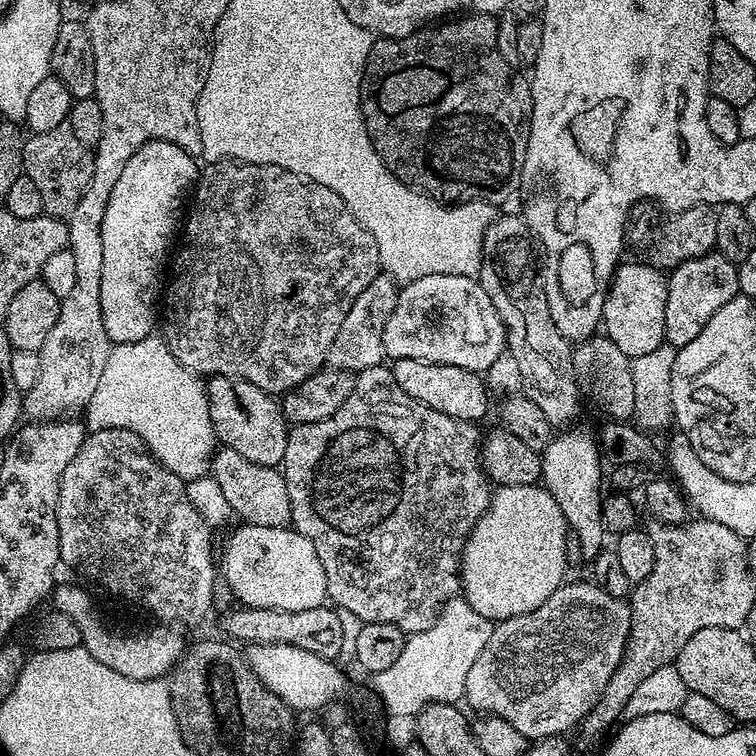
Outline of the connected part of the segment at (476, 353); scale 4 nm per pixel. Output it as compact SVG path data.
M429 274L427 278L418 278L418 282L410 282L399 289L394 314L390 314L384 331L384 354L389 361L425 360L431 364L462 366L471 372L484 374L490 366L494 366L498 354L504 351L504 323L479 279L458 274Z

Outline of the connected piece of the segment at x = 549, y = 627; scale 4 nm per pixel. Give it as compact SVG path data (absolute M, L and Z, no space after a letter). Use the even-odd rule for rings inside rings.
M565 582L561 584L559 590L554 594L550 594L550 598L546 602L542 602L542 606L538 606L538 610L530 610L530 614L522 614L509 620L502 620L495 625L493 633L490 634L490 640L486 642L485 648L478 654L474 666L470 667L470 672L466 677L463 699L466 703L468 702L470 707L477 708L477 713L506 718L506 722L510 722L510 726L514 726L514 730L518 730L528 737L529 741L535 742L537 740L563 737L565 735L563 732L570 731L575 724L577 727L587 716L588 711L596 704L596 699L602 694L606 682L610 682L614 670L622 662L624 646L628 643L628 635L630 634L631 621L632 609L627 599L614 594L606 594L606 590L602 590L599 584L595 582L589 582L589 584Z

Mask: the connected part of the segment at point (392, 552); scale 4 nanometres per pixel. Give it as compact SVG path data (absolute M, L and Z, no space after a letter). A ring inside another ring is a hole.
M384 364L355 373L355 378L356 389L350 394L350 398L346 398L346 402L342 402L342 406L338 406L338 410L334 410L334 414L330 414L330 418L322 418L322 422L297 424L288 429L282 471L286 494L290 496L290 524L297 532L310 538L310 542L314 542L314 550L318 550L322 570L326 570L327 599L337 609L350 610L350 614L357 616L365 624L392 623L405 634L429 630L430 626L434 626L443 604L461 591L460 554L464 550L464 542L492 501L494 488L480 464L481 425L471 420L450 418L450 414L442 414L438 410L430 410L430 406L422 406L422 402L410 398L410 394L401 390L391 367Z

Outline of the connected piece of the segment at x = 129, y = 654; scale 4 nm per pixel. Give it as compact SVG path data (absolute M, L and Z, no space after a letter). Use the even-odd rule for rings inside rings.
M76 584L55 585L50 597L55 611L66 614L66 618L71 618L78 626L80 643L91 656L98 658L102 666L110 666L114 674L122 674L126 678L135 680L154 680L164 678L171 673L176 666L176 661L184 655L186 640L179 636L179 631L168 626L152 626L149 632L140 632L135 636L132 632L115 632L108 628L106 621L100 617L100 612L96 609L96 604L79 588Z

